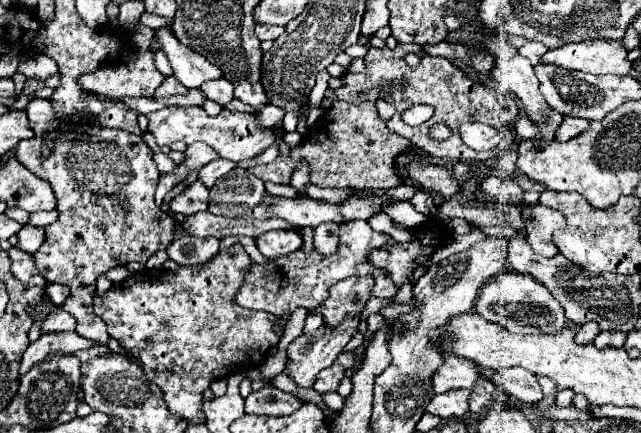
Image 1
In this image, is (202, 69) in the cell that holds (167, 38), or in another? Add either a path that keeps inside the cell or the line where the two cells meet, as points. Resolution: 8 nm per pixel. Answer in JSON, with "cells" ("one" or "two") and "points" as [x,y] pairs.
{"cells":"one","points":[[181,51]]}

